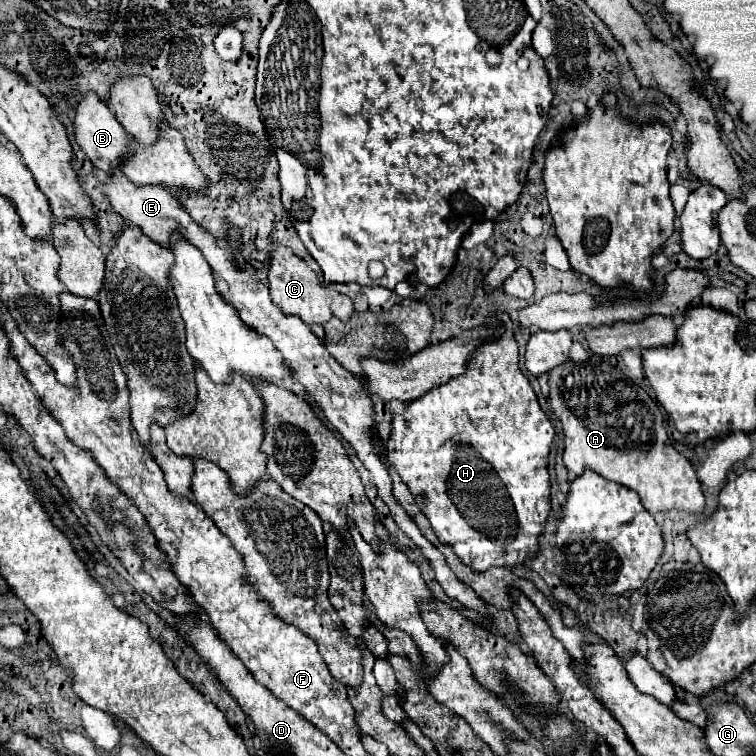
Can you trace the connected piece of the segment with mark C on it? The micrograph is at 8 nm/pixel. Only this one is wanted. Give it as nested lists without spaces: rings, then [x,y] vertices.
[[[279,246],[271,252],[269,260],[269,292],[271,300],[287,314],[297,314],[307,324],[325,324],[331,316],[337,316],[339,320],[347,320],[353,314],[353,302],[349,296],[339,294],[335,290],[329,290],[321,286],[317,274],[291,252],[287,246]]]

